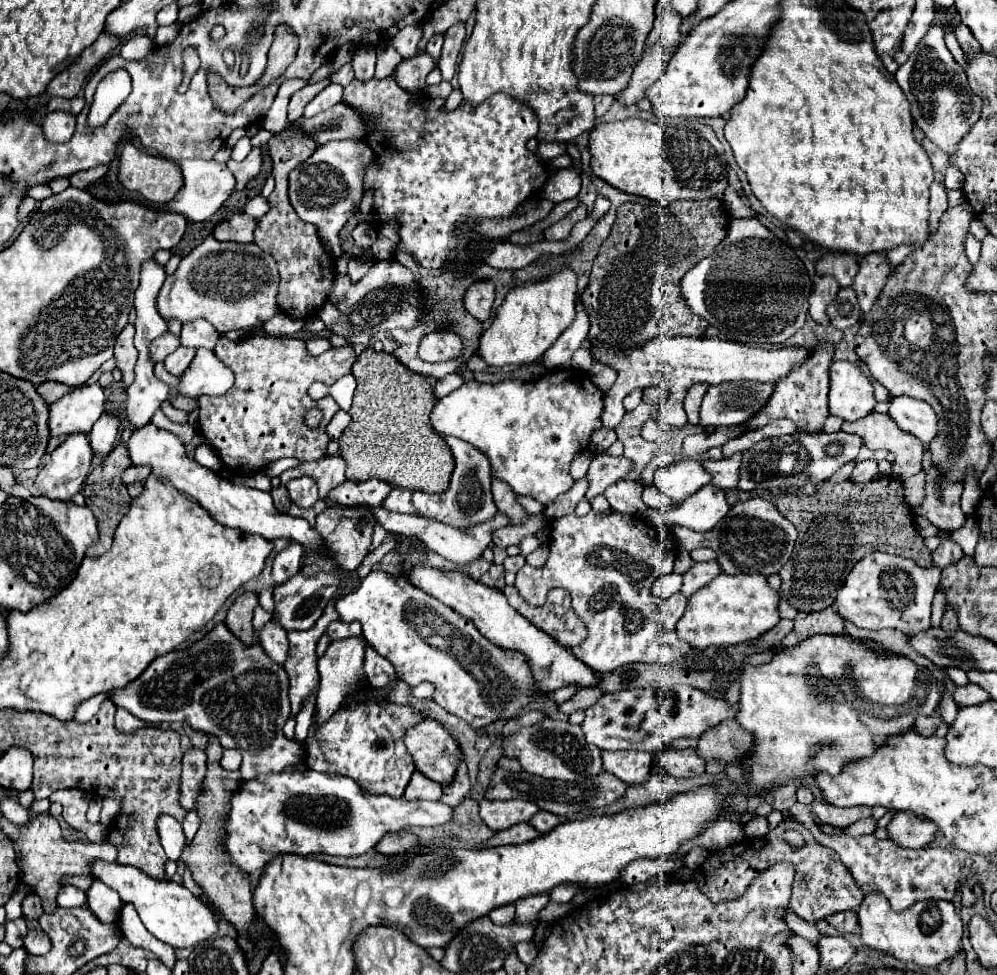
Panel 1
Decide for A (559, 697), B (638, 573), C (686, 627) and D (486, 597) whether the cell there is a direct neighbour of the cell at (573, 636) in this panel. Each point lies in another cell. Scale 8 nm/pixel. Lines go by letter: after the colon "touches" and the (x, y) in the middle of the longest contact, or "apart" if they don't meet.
A: apart
B: touches (545, 602)
C: apart
D: touches (531, 623)

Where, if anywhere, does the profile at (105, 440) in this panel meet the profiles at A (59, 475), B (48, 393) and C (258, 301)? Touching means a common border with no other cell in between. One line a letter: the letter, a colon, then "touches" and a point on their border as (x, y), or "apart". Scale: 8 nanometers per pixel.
A: touches (91, 446)
B: apart
C: apart

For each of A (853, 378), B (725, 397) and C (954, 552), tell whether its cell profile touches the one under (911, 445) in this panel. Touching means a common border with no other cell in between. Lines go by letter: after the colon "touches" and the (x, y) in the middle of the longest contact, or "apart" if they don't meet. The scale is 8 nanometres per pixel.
A: touches (858, 418)
B: apart
C: apart

